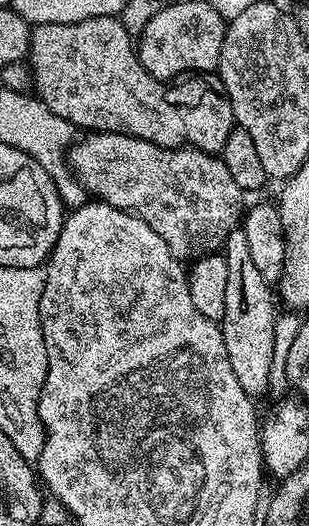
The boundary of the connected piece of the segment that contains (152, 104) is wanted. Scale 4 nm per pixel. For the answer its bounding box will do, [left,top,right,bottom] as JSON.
[28,16,236,154]

